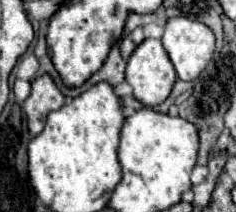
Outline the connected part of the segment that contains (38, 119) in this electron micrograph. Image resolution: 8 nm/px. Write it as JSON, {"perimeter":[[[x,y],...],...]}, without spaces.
{"perimeter":[[[41,75],[33,81],[31,95],[23,103],[23,111],[27,115],[29,123],[29,133],[31,137],[39,135],[45,127],[47,115],[55,109],[61,109],[65,105],[65,95],[61,89],[55,85],[51,75]]]}

